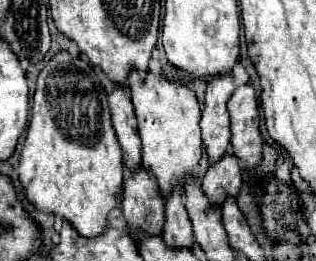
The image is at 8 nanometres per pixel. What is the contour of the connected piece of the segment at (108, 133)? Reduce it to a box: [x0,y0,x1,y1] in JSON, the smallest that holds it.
[19,51,123,237]

